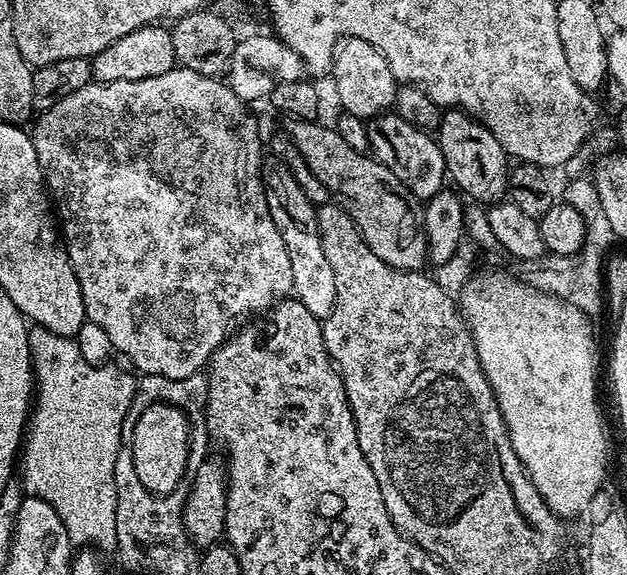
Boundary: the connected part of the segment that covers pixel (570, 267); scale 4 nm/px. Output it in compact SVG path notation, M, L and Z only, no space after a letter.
M587 241L580 253L571 256L555 256L546 253L539 259L520 261L516 264L515 273L518 280L524 282L525 285L533 286L545 294L553 294L557 298L562 298L572 306L579 307L590 317L595 317L605 307L604 266L606 253L604 253L603 244Z

